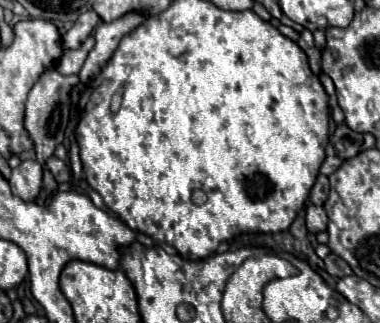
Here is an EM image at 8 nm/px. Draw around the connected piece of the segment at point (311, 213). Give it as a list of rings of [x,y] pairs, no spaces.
[[[309,205],[307,207],[307,229],[313,231],[313,233],[319,233],[319,231],[325,231],[327,229],[327,213],[323,209],[323,205]]]

